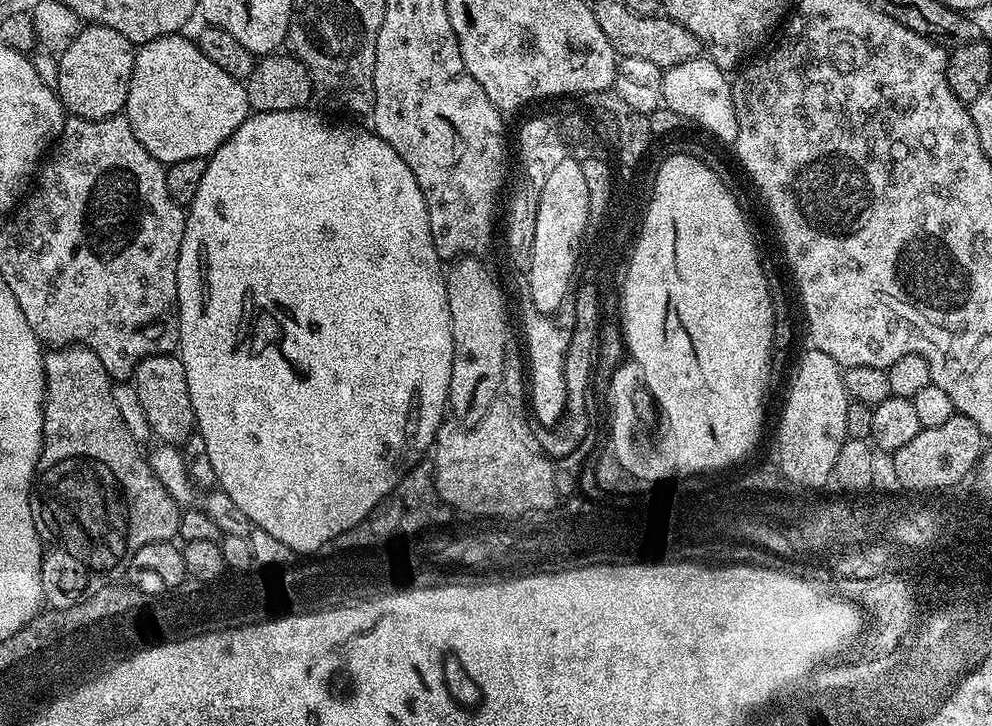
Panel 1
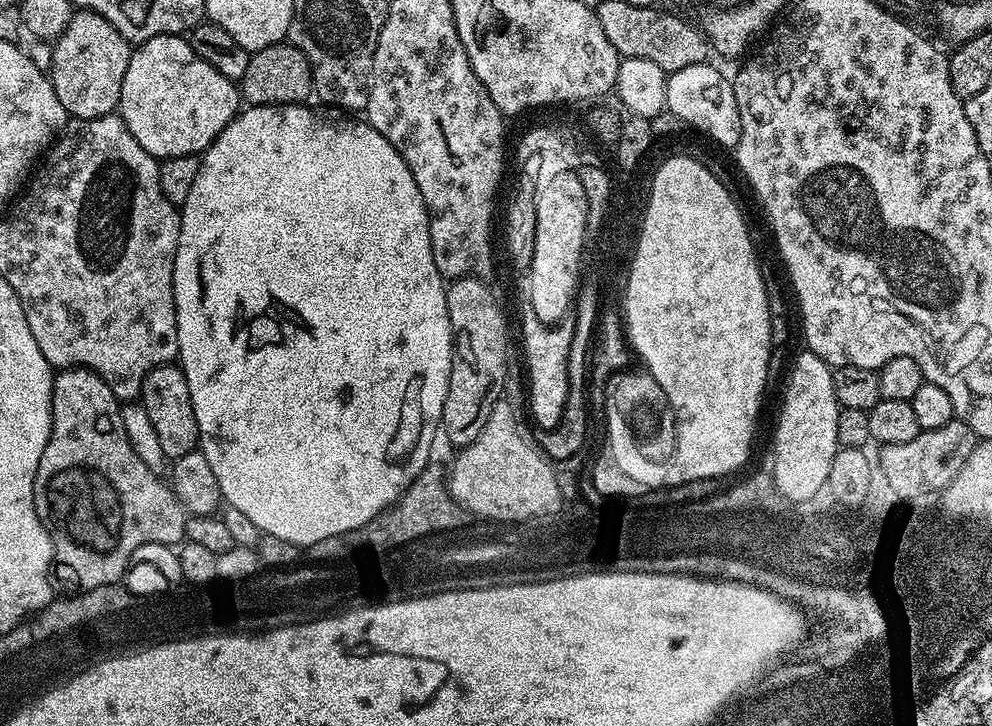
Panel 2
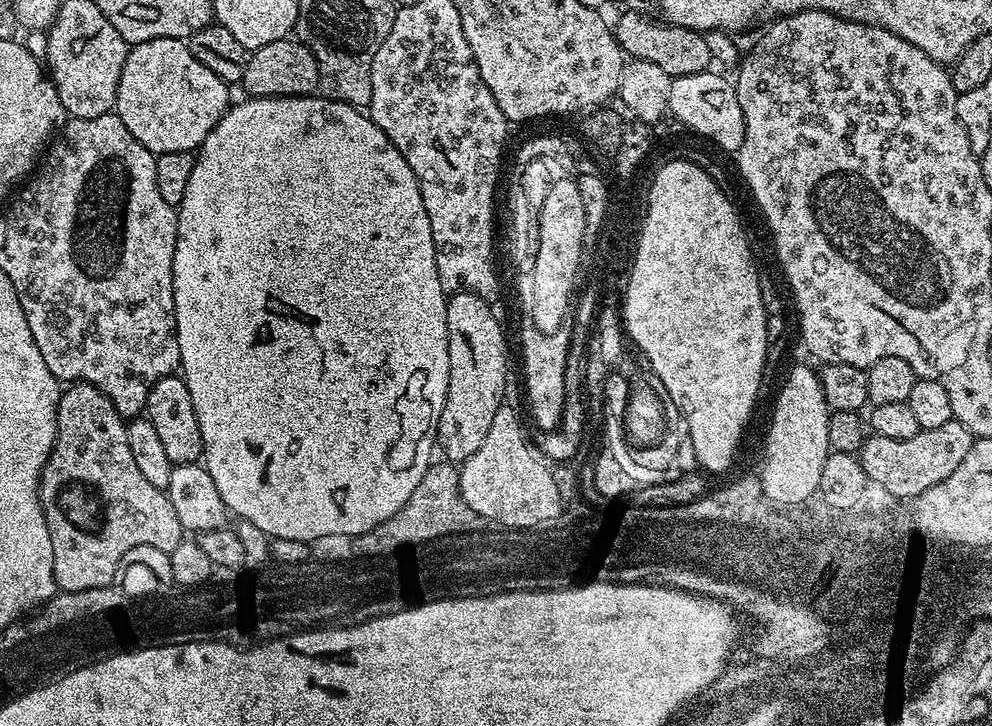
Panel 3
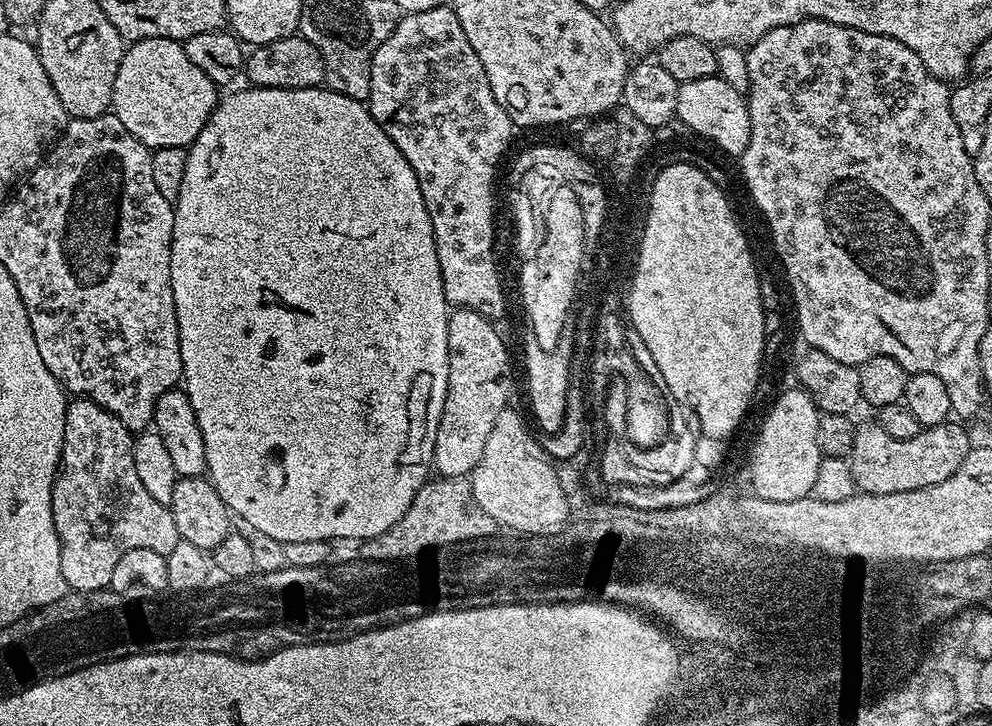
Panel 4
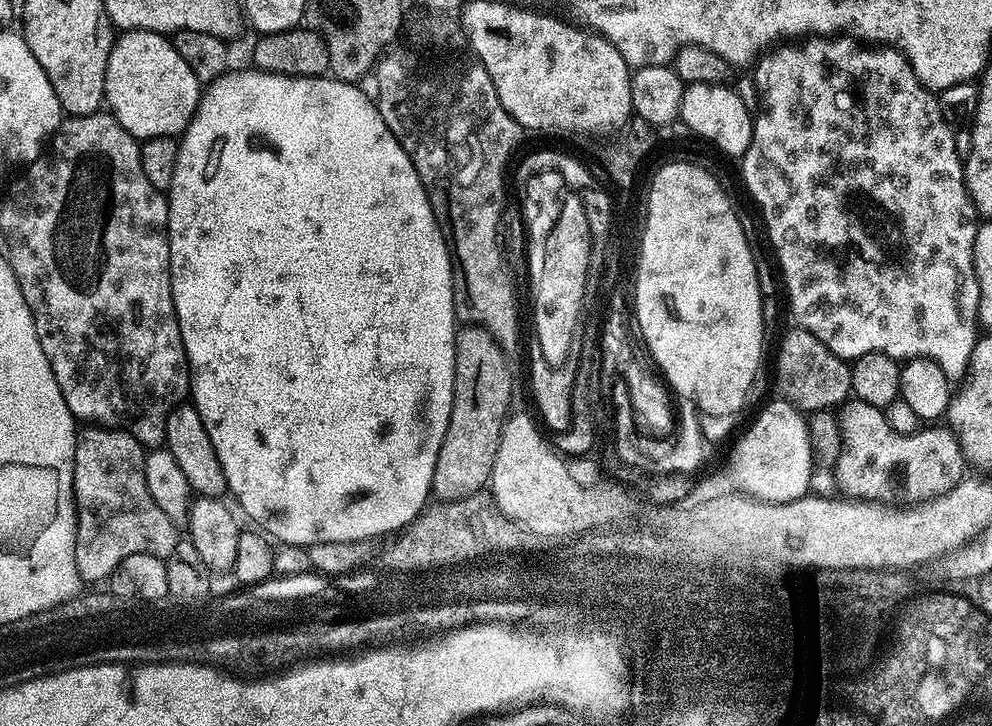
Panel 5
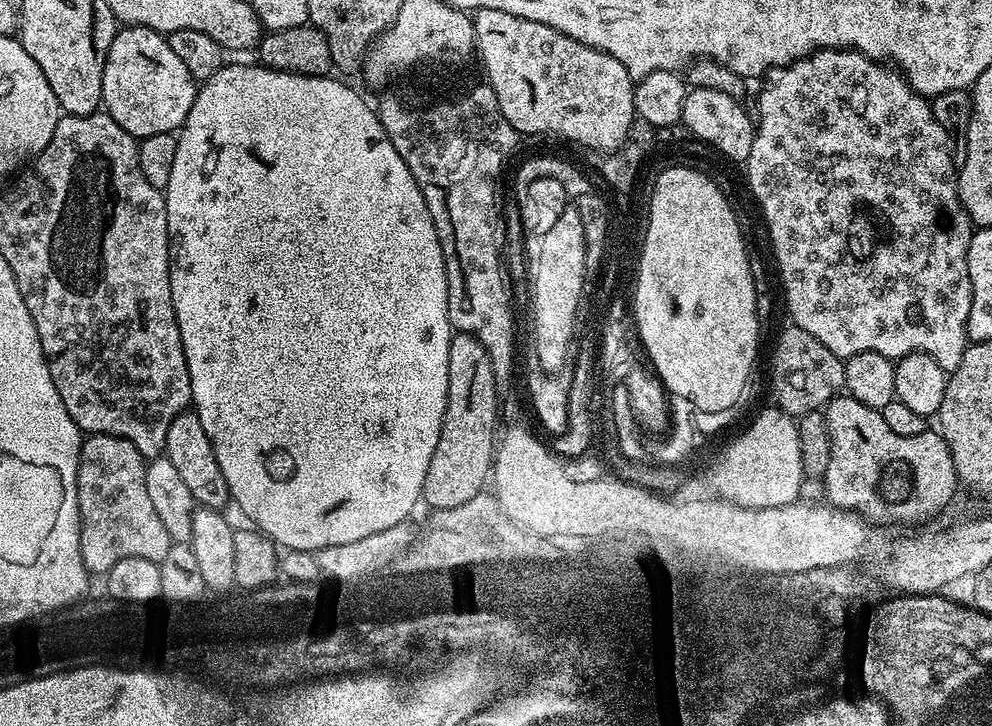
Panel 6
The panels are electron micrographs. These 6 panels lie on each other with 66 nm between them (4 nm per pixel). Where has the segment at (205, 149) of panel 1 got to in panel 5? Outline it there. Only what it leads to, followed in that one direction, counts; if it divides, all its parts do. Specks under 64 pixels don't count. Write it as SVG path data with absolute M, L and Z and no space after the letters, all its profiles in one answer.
M124 32L115 37L112 53L106 62L106 82L104 83L104 104L107 111L113 118L118 121L123 128L136 137L137 141L143 142L150 138L158 138L159 136L179 137L188 128L188 124L196 114L196 108L200 105L200 97L202 95L202 81L196 77L194 70L190 70L190 66L186 66L185 60L182 59L182 54L178 54L175 43L167 35L159 32Z

